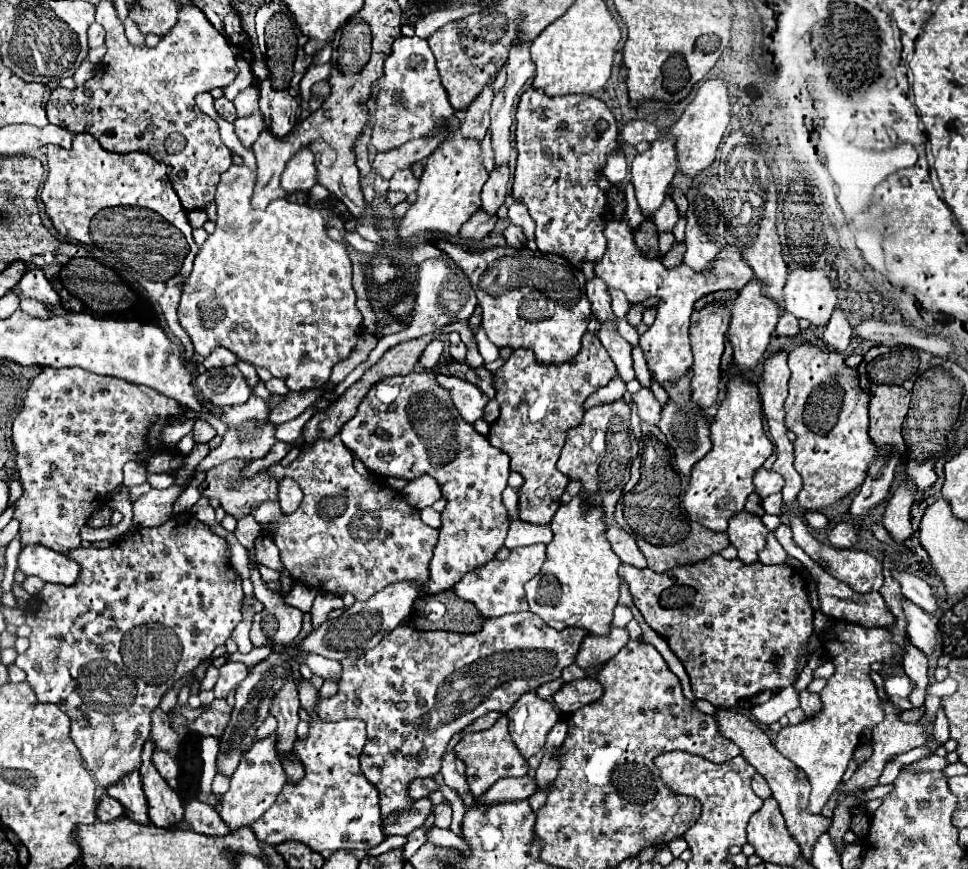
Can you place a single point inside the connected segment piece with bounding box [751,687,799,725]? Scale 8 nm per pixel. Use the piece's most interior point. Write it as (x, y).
(786, 699)

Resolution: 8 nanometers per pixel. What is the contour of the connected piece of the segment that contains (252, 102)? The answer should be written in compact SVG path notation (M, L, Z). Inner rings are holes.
M249 87L245 91L241 91L237 97L235 97L235 109L237 109L237 115L239 117L249 117L251 113L257 111L257 101L259 101L259 91L255 87Z

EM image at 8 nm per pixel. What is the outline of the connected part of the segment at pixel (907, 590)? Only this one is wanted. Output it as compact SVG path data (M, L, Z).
M893 569L893 577L901 583L901 591L905 597L909 597L909 601L913 601L915 605L921 605L921 609L925 609L927 613L935 613L937 601L927 581L923 581L921 577L913 573L899 571L899 569Z

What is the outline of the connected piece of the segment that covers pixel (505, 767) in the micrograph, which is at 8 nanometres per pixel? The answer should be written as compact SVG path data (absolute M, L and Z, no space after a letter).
M499 717L497 723L493 727L489 727L489 729L465 733L461 737L461 741L455 745L455 753L457 753L457 757L461 761L465 761L467 785L469 785L469 791L473 793L473 797L479 797L495 781L499 781L503 777L523 777L523 775L529 773L527 761L517 753L517 747L513 745L513 741L509 737L507 717Z

